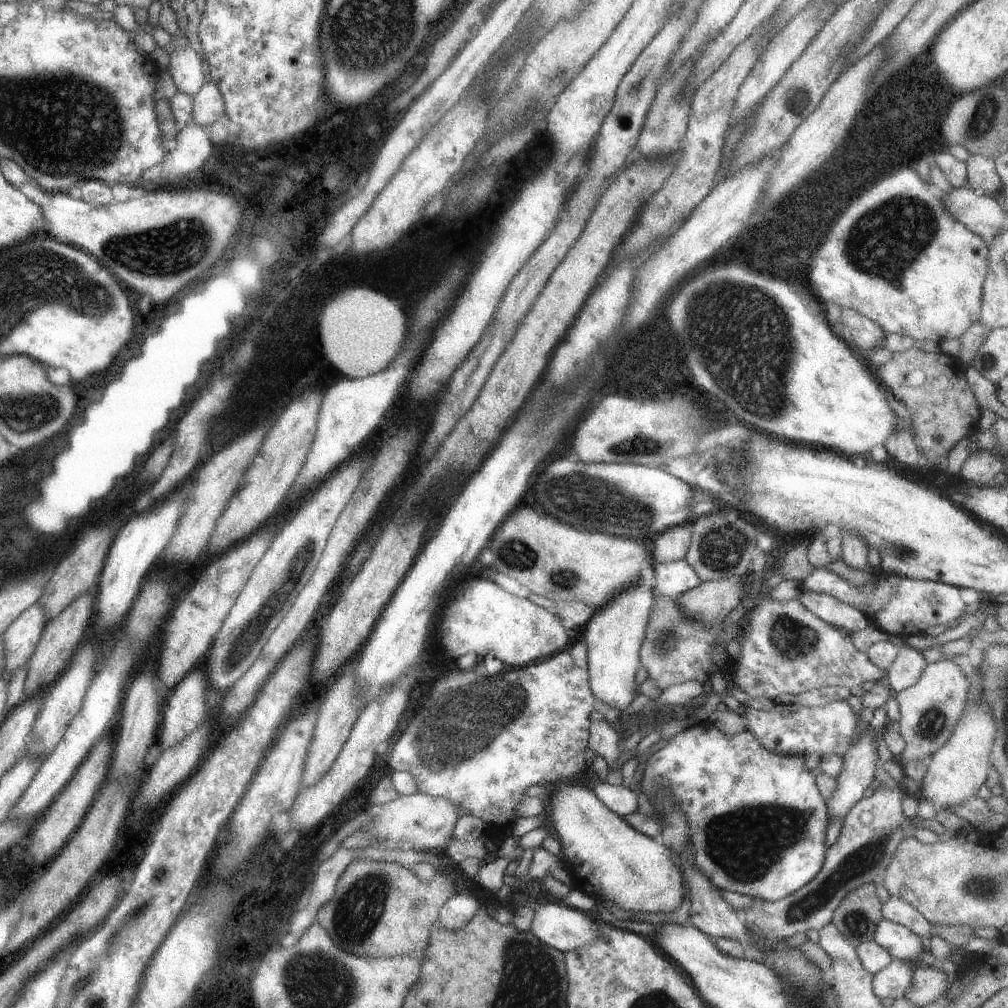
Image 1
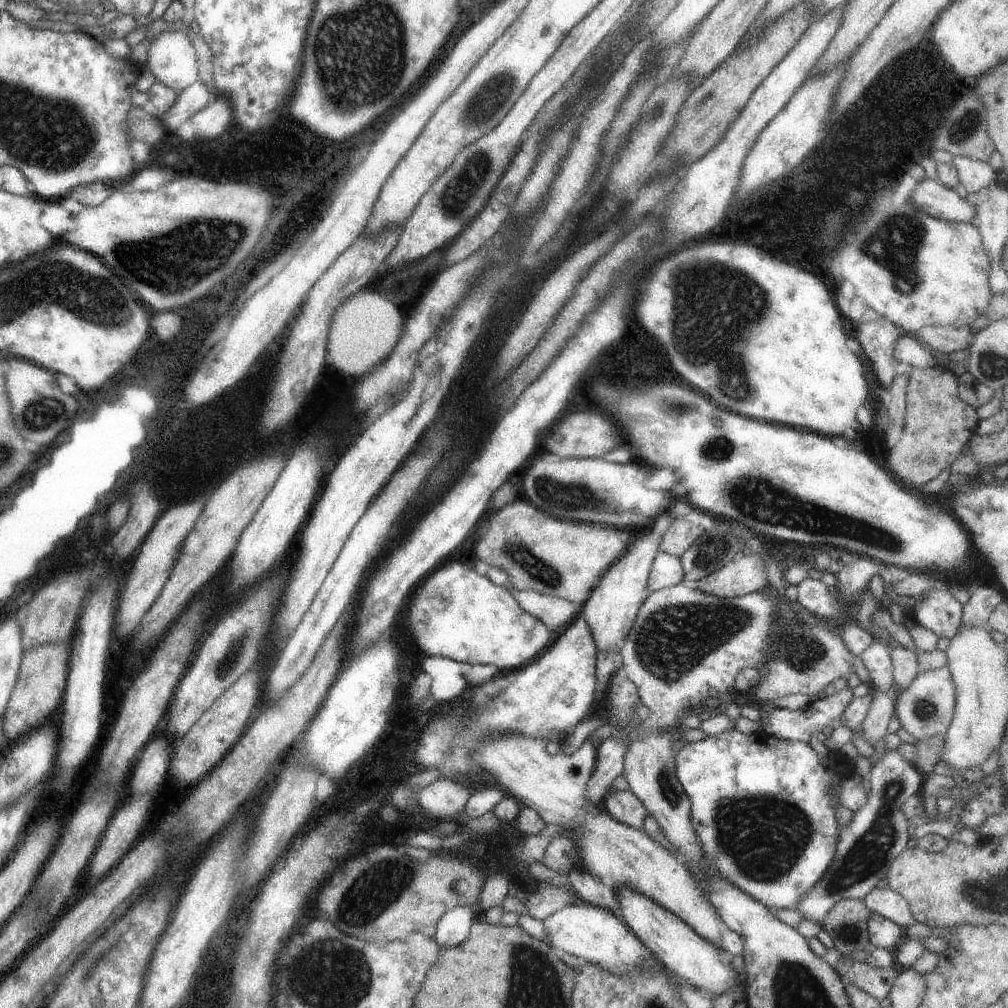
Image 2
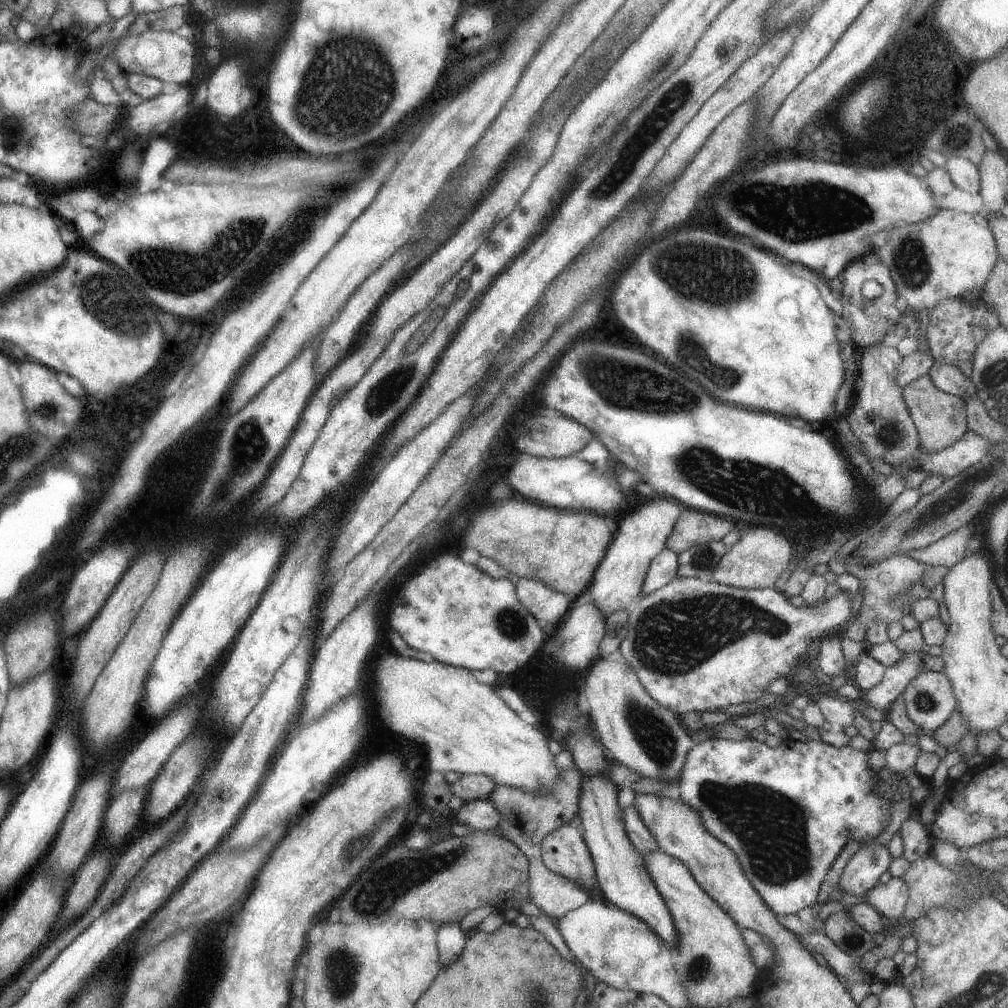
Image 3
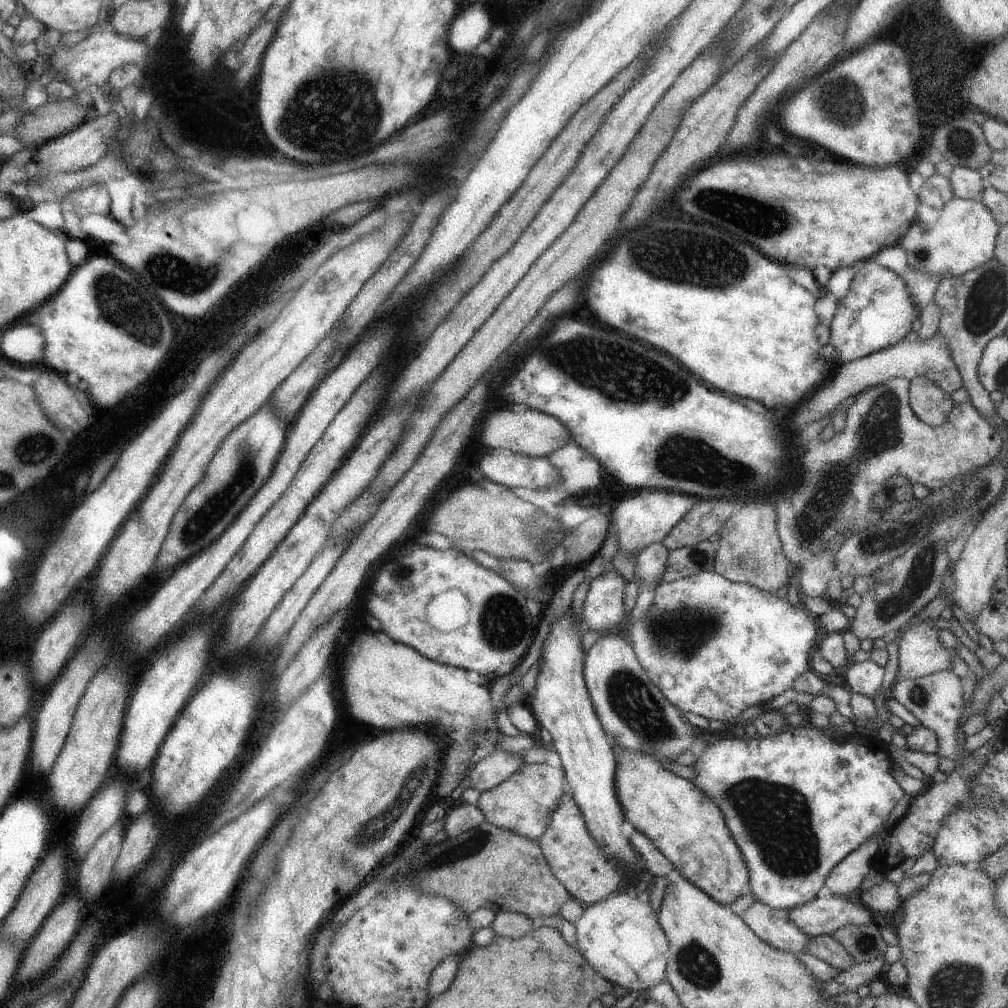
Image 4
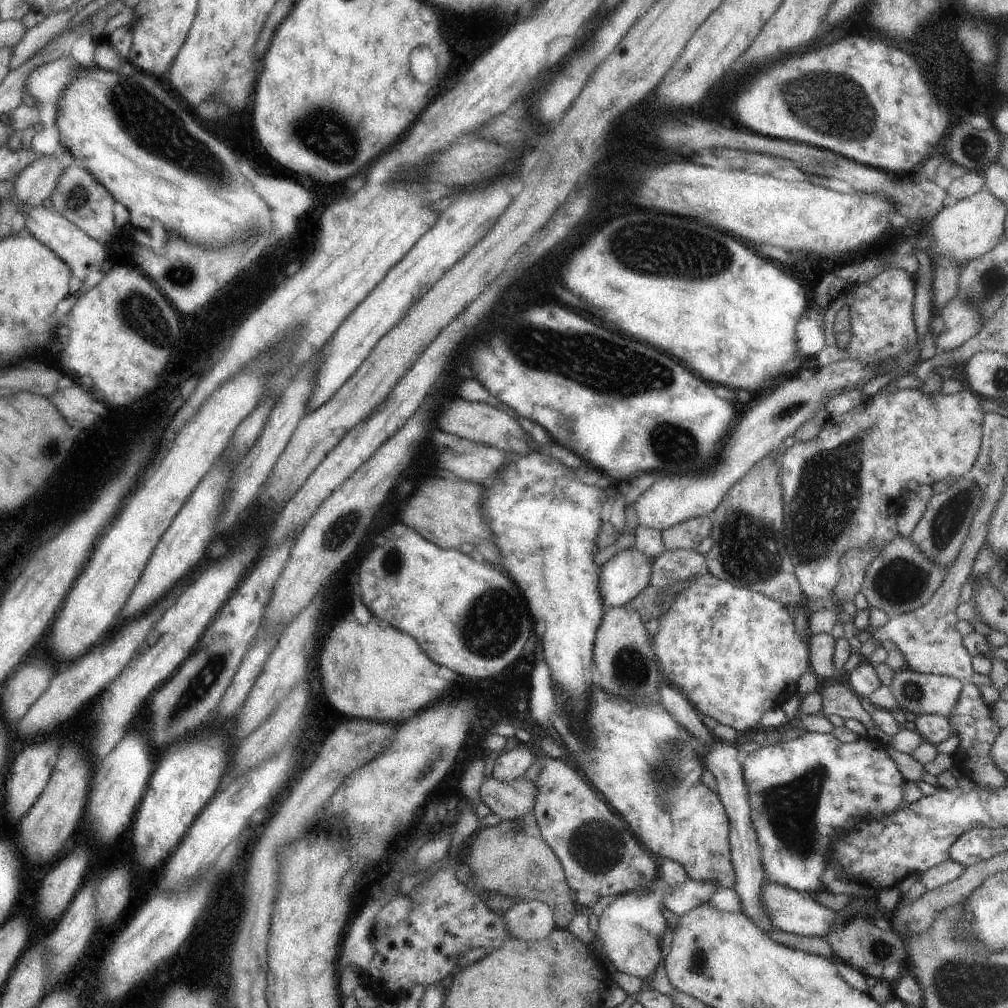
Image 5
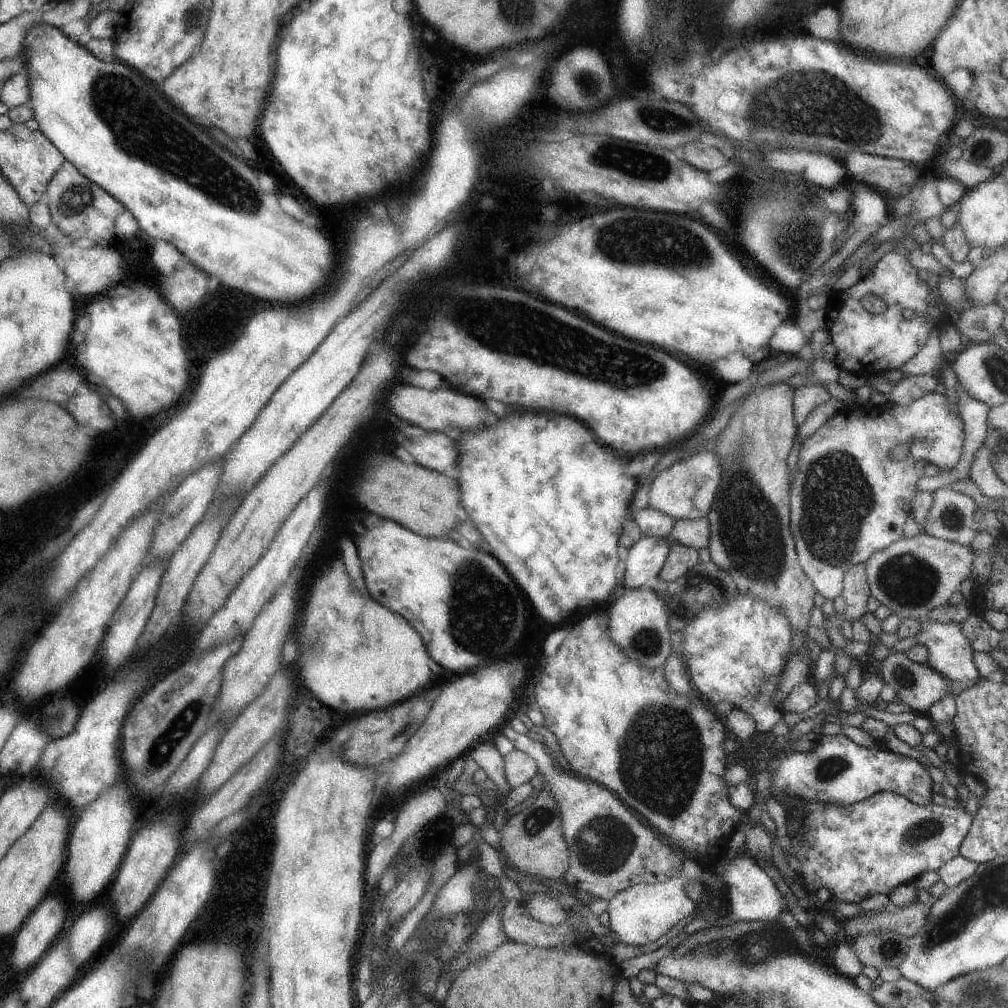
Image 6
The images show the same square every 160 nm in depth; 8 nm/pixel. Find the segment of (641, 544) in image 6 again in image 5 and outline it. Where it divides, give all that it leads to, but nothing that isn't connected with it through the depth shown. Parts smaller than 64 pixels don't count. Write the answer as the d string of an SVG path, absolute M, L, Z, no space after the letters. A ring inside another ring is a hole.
M634 547L616 552L600 566L598 589L604 610L626 605L649 585L651 560Z

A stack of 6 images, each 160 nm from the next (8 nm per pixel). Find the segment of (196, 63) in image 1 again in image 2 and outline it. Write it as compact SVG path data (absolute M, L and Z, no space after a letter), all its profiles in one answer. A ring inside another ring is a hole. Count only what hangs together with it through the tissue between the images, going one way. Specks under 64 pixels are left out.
M184 23L171 31L162 31L149 42L145 50L145 65L156 82L170 90L181 92L197 81L195 54Z

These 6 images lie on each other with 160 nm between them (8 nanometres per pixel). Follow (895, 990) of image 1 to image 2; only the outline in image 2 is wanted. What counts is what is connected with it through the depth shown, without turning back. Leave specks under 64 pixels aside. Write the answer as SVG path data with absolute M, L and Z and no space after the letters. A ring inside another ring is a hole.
M839 962L835 966L835 972L840 976L844 982L851 982L855 984L856 988L863 990L865 994L875 998L877 1001L887 996L887 992L891 990L895 978L899 972L895 968L895 963L891 962L885 968L872 968L867 966L864 962Z

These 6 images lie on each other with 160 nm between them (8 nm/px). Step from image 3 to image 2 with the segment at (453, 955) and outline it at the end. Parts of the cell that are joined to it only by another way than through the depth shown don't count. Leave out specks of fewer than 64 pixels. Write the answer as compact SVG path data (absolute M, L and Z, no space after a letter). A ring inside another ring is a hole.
M463 905L449 909L436 922L432 939L440 947L461 944L478 915L475 906Z

